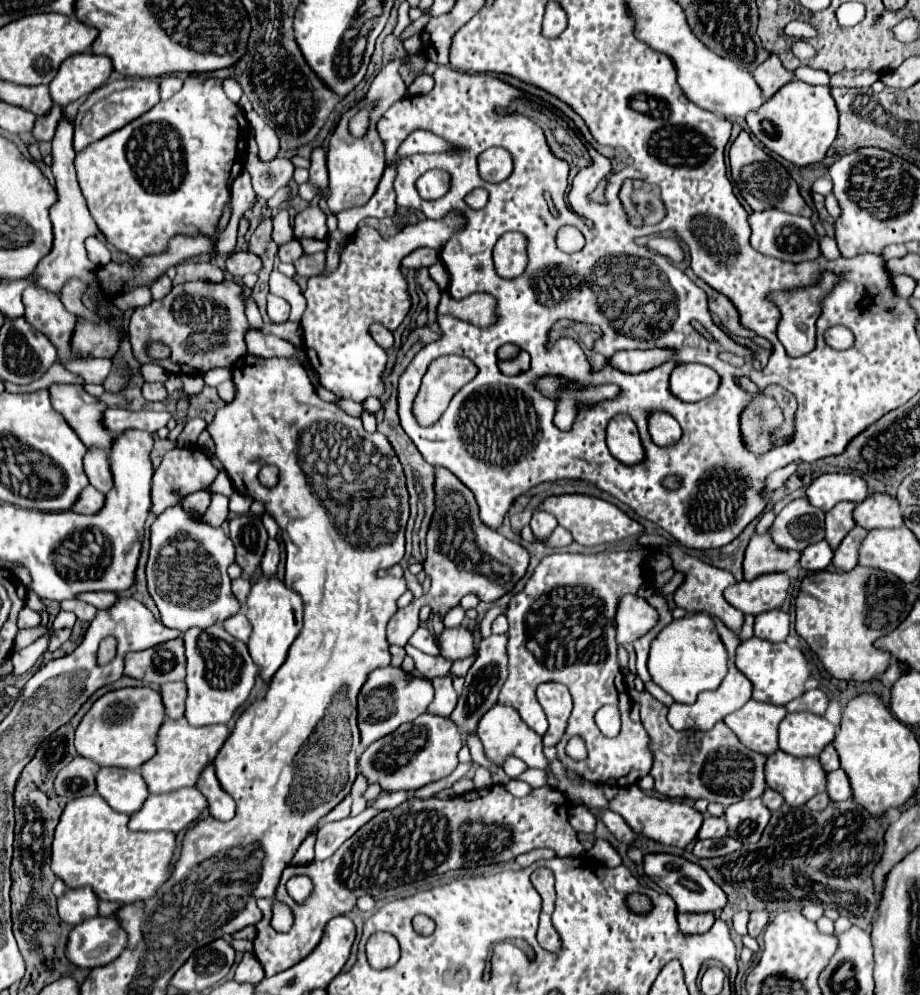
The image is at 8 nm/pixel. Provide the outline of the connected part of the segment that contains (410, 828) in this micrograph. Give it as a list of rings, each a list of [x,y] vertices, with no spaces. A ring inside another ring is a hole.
[[[493,785],[487,789],[475,791],[475,793],[469,791],[465,795],[453,797],[453,799],[437,799],[437,797],[427,799],[427,801],[407,799],[395,809],[385,809],[377,817],[373,817],[367,825],[363,825],[351,839],[347,839],[329,859],[311,861],[309,865],[303,865],[303,867],[287,867],[283,871],[283,875],[281,875],[283,879],[277,887],[277,899],[291,907],[291,911],[295,913],[295,921],[293,921],[293,927],[289,933],[277,933],[271,927],[271,899],[261,899],[259,909],[263,913],[263,919],[257,923],[257,937],[253,941],[255,957],[261,961],[267,977],[275,975],[277,971],[285,971],[285,969],[297,965],[321,943],[327,923],[333,917],[347,915],[355,907],[357,899],[363,895],[377,897],[377,895],[385,893],[387,889],[395,889],[395,887],[401,887],[401,885],[407,885],[413,881],[421,881],[429,875],[443,875],[447,871],[455,871],[461,867],[473,869],[477,865],[507,863],[507,861],[513,861],[517,855],[529,853],[531,847],[549,847],[559,857],[583,857],[587,851],[581,845],[581,841],[577,839],[577,831],[569,825],[569,819],[567,819],[569,809],[571,809],[569,799],[557,789],[537,787],[527,797],[515,799],[501,785]],[[297,875],[307,875],[313,881],[313,891],[303,903],[289,899],[289,893],[285,889],[285,883]]]

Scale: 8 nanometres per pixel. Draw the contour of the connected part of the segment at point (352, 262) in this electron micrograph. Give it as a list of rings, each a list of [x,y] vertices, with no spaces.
[[[449,215],[442,220],[426,219],[407,225],[391,239],[383,239],[373,227],[359,227],[351,235],[337,273],[329,277],[311,277],[305,289],[307,309],[301,319],[305,353],[313,369],[319,373],[319,383],[337,397],[349,397],[357,403],[365,397],[381,397],[381,373],[387,363],[387,353],[369,335],[369,325],[381,321],[389,329],[397,329],[411,309],[407,279],[401,273],[401,259],[417,247],[441,249],[453,229],[461,225],[461,217]]]

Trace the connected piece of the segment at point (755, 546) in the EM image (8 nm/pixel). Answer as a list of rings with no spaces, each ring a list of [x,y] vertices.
[[[767,533],[753,535],[743,559],[743,579],[753,581],[765,573],[785,573],[797,565],[799,555],[801,553],[797,551],[787,551],[773,545]]]

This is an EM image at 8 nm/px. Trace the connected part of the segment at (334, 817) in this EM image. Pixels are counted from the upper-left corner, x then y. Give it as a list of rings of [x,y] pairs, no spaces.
[[[347,795],[331,813],[327,813],[323,821],[339,821],[339,819],[349,817],[349,813],[351,813],[351,795]]]

